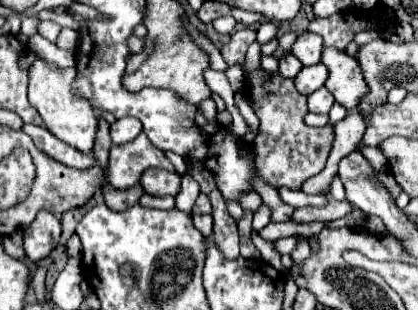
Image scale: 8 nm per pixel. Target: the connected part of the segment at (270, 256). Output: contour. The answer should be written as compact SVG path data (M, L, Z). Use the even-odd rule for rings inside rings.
M252 232L252 242L254 242L254 246L258 248L258 252L260 252L262 260L266 260L266 262L268 262L268 264L272 264L274 268L282 270L282 264L280 264L280 254L276 254L276 252L274 252L272 242L262 240L262 238L260 238L256 232Z

